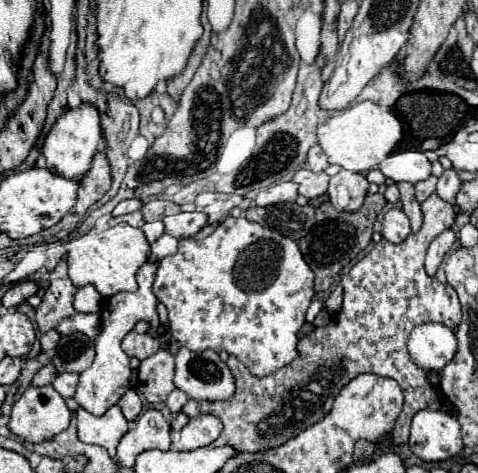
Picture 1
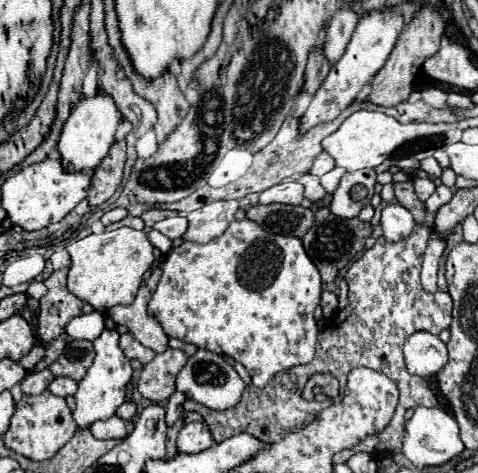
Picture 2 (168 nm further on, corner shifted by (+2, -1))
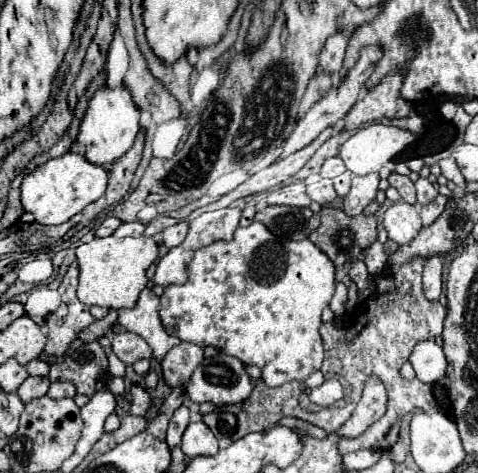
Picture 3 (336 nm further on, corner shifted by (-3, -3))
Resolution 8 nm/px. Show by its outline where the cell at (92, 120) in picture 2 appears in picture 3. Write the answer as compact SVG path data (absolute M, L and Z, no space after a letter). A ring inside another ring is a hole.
M123 85L115 87L115 89L101 87L89 101L89 107L81 121L81 129L79 129L79 137L77 137L77 141L87 147L85 157L95 165L109 167L113 161L117 161L121 155L125 155L133 147L135 137L139 133L139 115L141 115L141 111L133 103L133 97L129 95L127 87L123 87Z

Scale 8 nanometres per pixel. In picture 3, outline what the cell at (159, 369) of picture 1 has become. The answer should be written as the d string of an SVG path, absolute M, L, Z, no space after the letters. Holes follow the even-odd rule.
M179 343L175 345L165 359L161 361L163 379L171 387L179 387L187 383L195 371L195 367L203 361L203 349L193 343Z

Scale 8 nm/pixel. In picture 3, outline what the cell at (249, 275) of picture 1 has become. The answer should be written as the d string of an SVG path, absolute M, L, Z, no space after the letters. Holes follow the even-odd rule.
M251 223L249 227L239 227L235 231L233 241L215 241L209 247L203 247L195 253L191 265L189 265L189 279L185 285L167 285L163 295L161 295L161 309L159 309L159 317L165 325L165 329L179 337L181 341L187 343L195 343L199 347L215 347L227 355L233 355L237 359L241 359L245 365L257 365L263 371L263 381L269 387L279 387L283 383L289 381L305 381L311 373L321 369L323 363L323 345L321 345L321 335L319 335L319 325L321 325L321 311L329 305L331 297L335 291L335 267L333 261L309 239L303 241L283 241L277 239L263 223Z

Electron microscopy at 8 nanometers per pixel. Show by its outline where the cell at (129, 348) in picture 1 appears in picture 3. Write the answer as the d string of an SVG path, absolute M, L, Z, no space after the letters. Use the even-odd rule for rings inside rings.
M121 331L115 333L111 337L111 345L113 345L113 353L125 363L125 365L133 365L137 359L151 359L153 351L151 347L135 333L129 331Z

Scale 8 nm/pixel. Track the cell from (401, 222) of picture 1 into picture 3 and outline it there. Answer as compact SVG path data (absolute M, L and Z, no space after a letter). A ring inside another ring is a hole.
M405 201L391 203L391 207L383 215L383 225L389 239L393 239L397 245L411 243L423 227L417 209Z

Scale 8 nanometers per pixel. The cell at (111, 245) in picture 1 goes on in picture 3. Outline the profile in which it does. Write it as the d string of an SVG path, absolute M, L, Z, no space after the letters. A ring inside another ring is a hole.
M103 237L93 239L85 245L77 247L79 261L79 299L85 305L99 305L107 309L123 309L133 307L139 299L139 293L147 287L147 269L157 257L157 243L151 237Z

